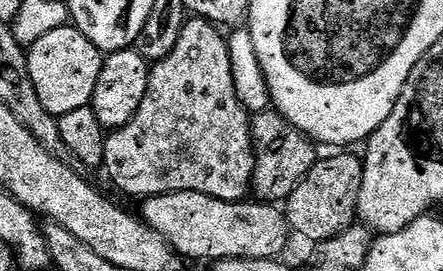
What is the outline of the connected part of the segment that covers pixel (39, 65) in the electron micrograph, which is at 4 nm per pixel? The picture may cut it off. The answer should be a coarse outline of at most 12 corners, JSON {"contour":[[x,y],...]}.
{"contour":[[74,25],[27,51],[41,105],[88,106],[104,52]]}

